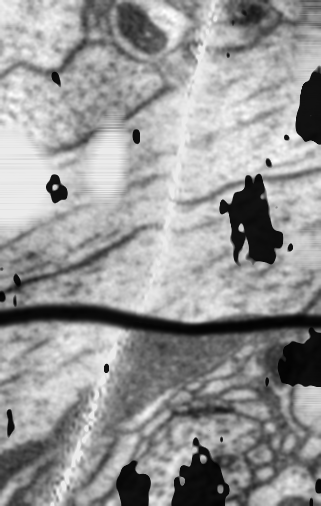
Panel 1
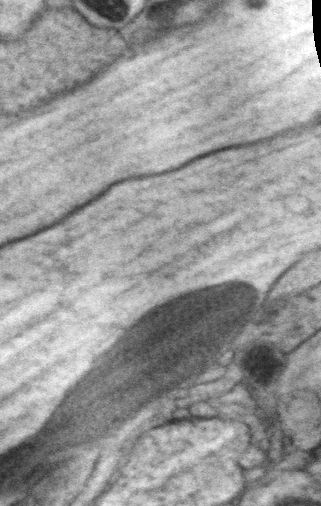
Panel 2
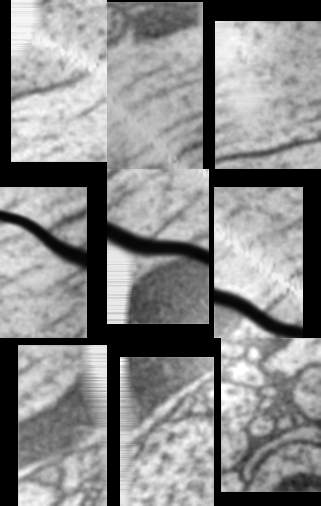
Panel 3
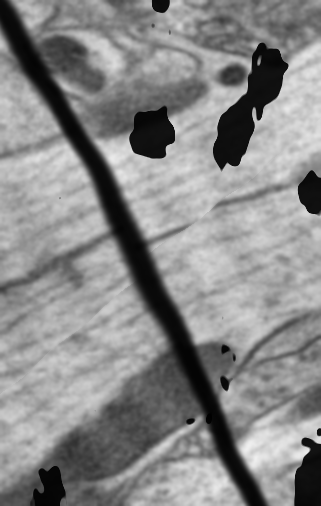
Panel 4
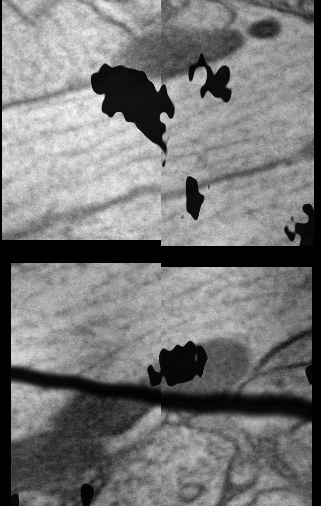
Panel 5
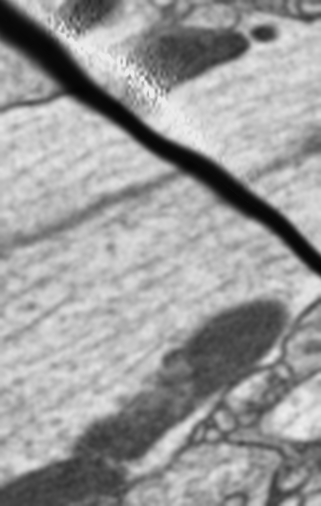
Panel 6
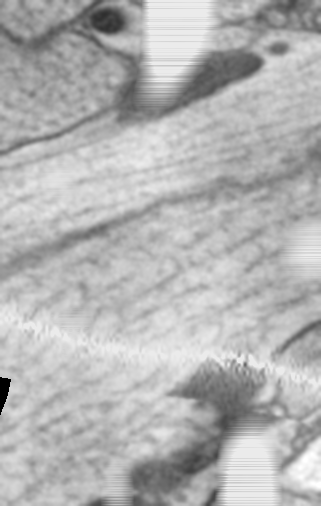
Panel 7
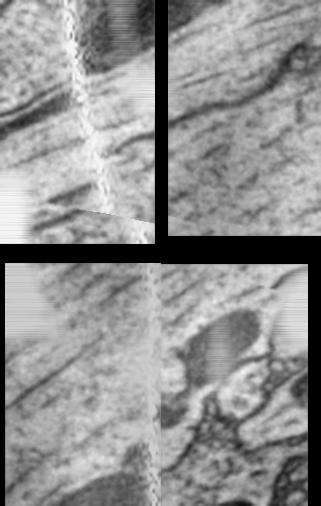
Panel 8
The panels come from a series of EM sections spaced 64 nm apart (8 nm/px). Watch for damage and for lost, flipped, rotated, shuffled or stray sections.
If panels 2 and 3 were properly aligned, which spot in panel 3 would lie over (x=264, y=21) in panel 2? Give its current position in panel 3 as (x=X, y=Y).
(x=283, y=33)

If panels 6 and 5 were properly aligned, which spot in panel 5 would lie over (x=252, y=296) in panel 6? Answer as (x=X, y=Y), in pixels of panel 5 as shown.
(x=209, y=338)

